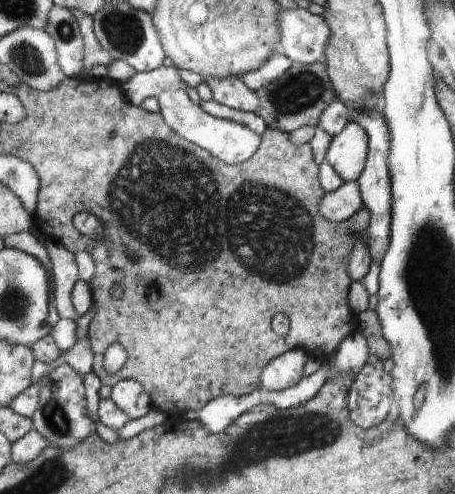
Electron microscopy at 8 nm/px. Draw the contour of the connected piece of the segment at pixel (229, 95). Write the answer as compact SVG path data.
M237 76L210 78L206 83L212 91L213 100L218 104L245 113L255 113L260 106L256 93Z

